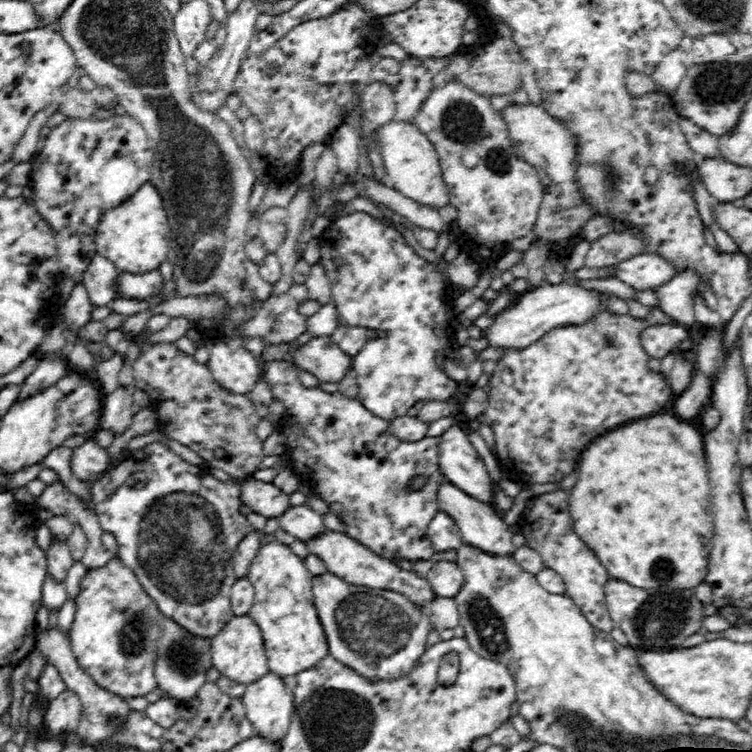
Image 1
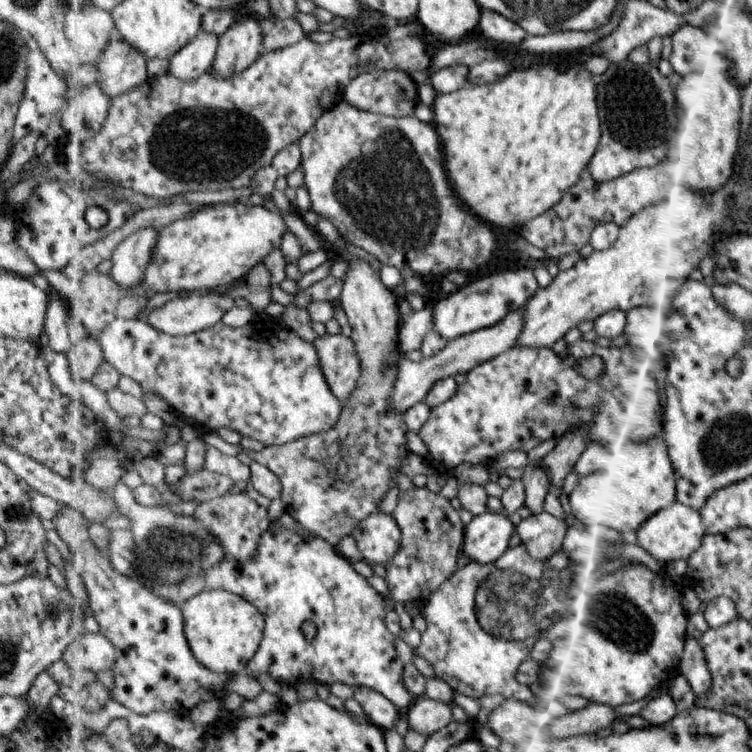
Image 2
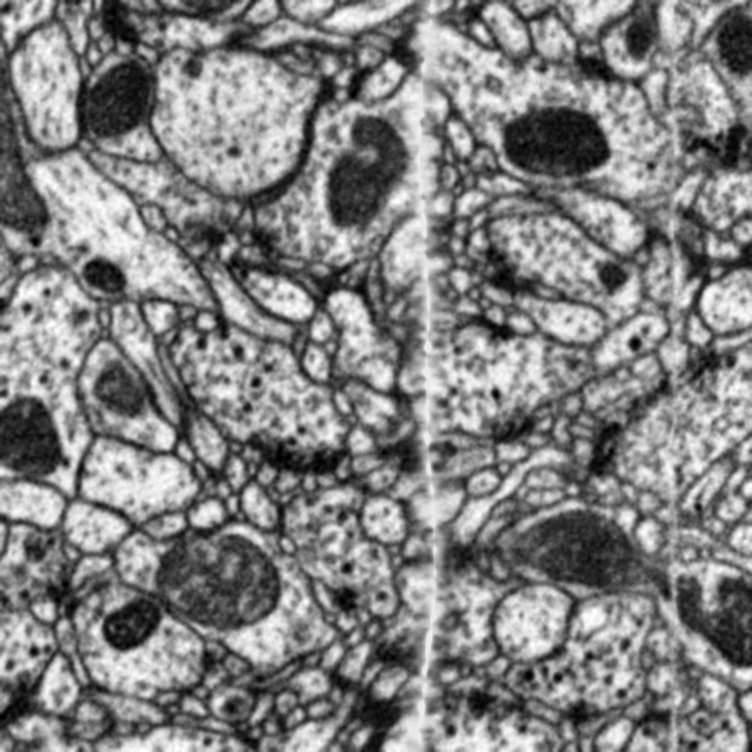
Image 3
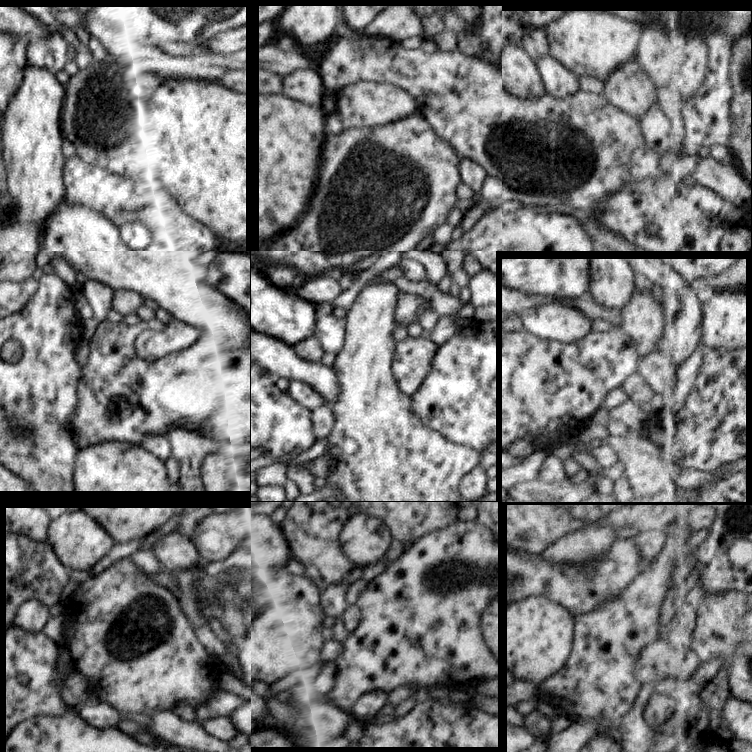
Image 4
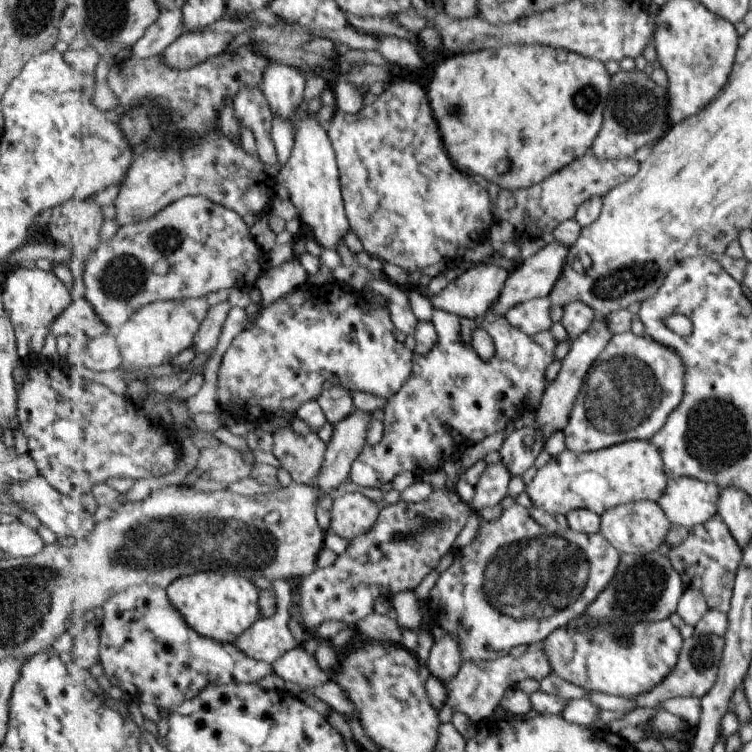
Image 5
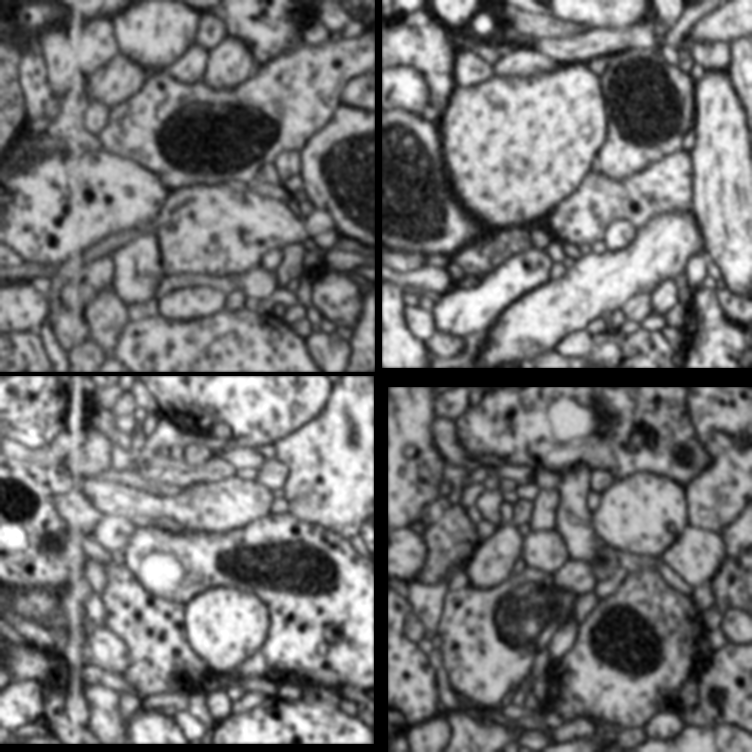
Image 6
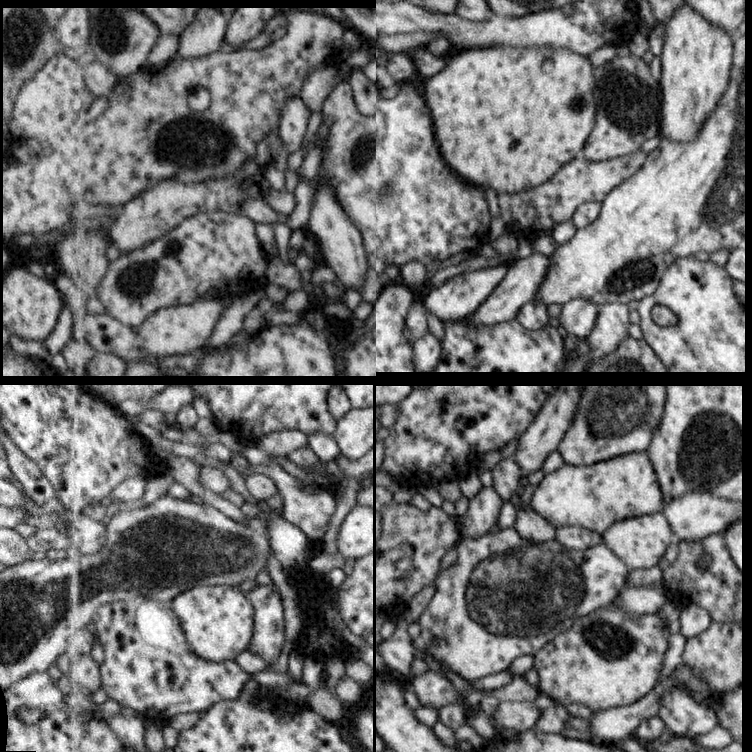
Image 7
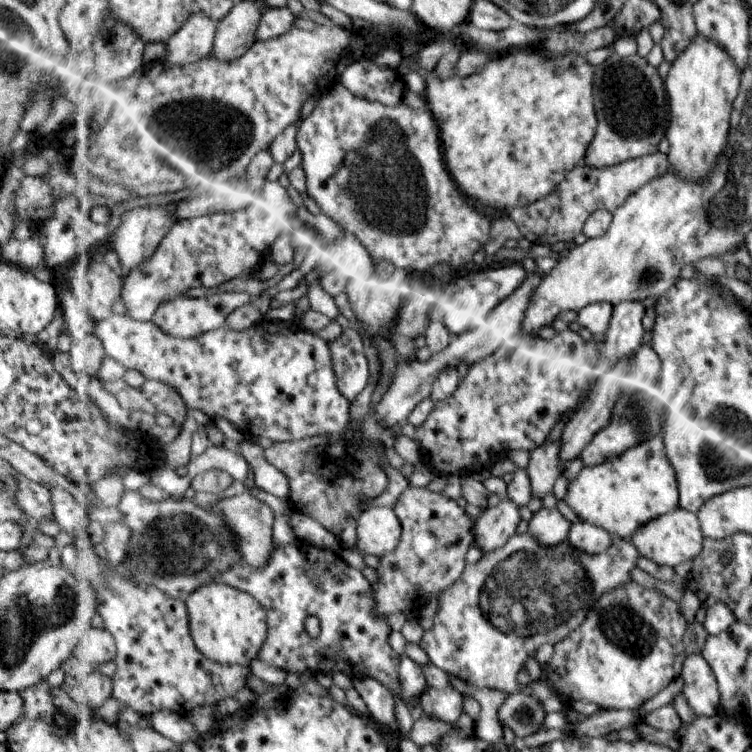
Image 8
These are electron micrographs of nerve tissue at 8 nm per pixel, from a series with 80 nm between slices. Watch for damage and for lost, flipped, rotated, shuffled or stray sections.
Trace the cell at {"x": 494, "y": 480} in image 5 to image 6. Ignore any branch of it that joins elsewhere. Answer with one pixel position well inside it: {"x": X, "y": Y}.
{"x": 493, "y": 562}

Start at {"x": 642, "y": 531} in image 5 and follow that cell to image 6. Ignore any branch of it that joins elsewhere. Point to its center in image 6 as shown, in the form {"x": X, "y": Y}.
{"x": 697, "y": 557}

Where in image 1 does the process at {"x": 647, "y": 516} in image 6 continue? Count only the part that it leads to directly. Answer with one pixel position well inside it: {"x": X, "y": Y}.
{"x": 293, "y": 643}

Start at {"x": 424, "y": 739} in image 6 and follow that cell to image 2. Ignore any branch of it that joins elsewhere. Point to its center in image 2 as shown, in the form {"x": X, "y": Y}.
{"x": 428, "y": 716}

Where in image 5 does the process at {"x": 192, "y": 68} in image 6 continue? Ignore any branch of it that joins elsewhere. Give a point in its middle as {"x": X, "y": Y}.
{"x": 207, "y": 7}

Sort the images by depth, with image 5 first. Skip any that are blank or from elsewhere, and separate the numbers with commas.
5, 1, 7, 3, 8, 2, 4, 6

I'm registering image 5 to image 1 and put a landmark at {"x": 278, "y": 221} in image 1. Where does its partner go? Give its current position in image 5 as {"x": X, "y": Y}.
{"x": 215, "y": 464}

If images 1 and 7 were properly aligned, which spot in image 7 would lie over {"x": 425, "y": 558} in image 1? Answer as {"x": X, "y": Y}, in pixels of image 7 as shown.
{"x": 553, "y": 333}

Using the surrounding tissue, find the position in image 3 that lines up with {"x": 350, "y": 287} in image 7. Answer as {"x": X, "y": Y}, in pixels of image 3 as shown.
{"x": 404, "y": 275}

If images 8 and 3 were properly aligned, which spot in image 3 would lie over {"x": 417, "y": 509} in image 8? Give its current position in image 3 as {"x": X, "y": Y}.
{"x": 339, "y": 501}

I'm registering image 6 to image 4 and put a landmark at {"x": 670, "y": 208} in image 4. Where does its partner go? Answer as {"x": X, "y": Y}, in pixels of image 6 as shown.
{"x": 80, "y": 188}

